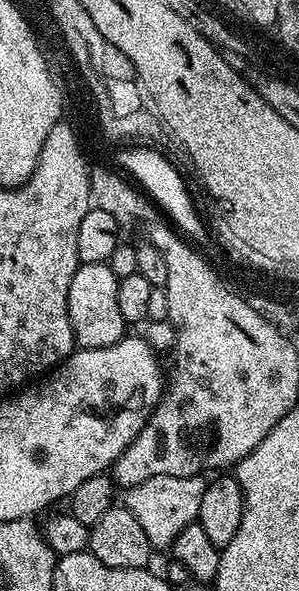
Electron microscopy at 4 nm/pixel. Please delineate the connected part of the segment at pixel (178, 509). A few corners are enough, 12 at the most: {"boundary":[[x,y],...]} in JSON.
{"boundary":[[153,476],[122,505],[166,551],[199,517],[208,479]]}

